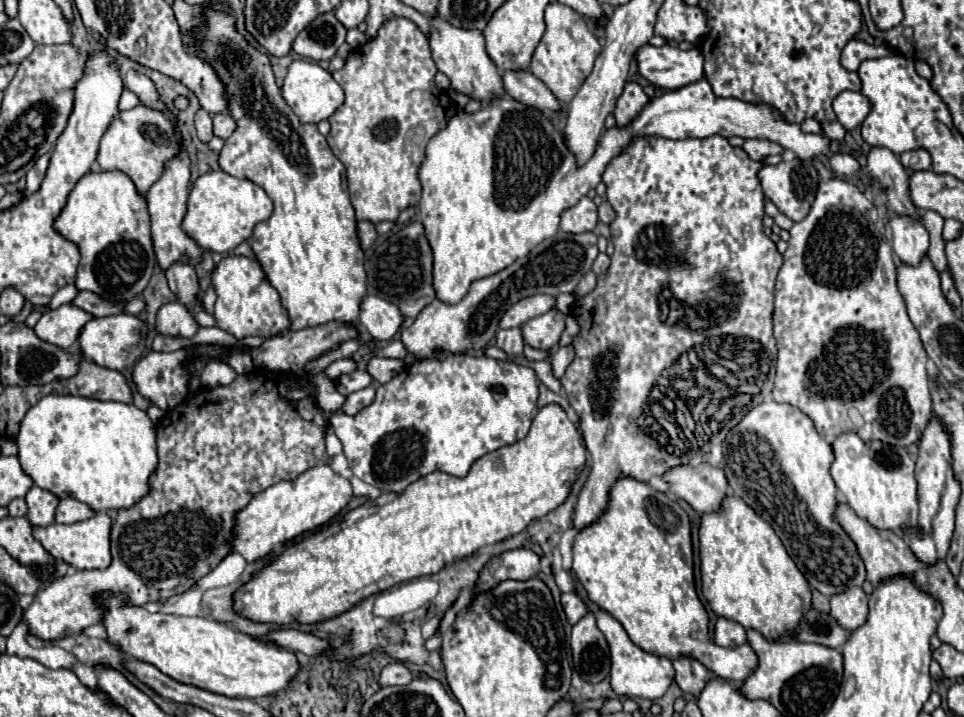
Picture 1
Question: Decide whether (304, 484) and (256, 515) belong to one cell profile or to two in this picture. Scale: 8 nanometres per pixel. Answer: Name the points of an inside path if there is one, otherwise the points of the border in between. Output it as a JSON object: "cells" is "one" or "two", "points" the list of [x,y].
{"cells":"one","points":[[291,495],[275,492]]}

